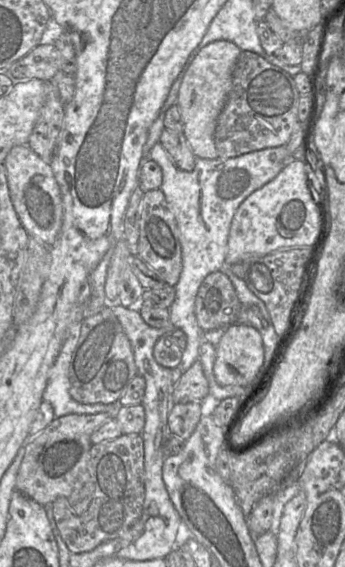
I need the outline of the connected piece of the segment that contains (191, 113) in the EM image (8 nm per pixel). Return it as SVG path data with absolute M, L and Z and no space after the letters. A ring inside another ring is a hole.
M218 40L202 48L190 63L181 82L176 105L183 122L183 134L197 158L219 158L214 132L232 84L232 73L241 49L227 40Z

